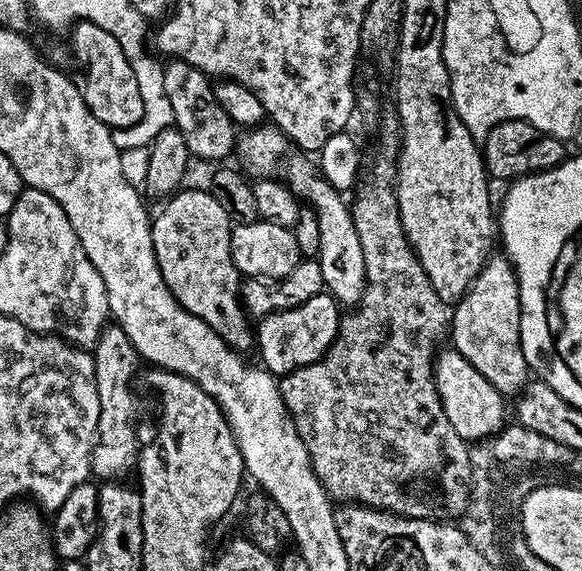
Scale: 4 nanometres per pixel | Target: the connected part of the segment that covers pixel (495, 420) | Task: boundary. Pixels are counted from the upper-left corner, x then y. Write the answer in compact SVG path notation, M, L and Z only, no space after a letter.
M442 350L437 353L434 385L444 406L444 414L448 422L452 422L452 430L456 430L462 440L489 441L507 423L506 408L502 405L505 404L504 398L498 393L496 386L492 386L492 382L488 382L488 378L484 378L484 374L480 374L480 370L476 370L476 366L472 366L472 362L468 362L458 352Z

